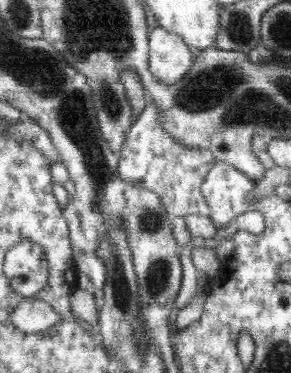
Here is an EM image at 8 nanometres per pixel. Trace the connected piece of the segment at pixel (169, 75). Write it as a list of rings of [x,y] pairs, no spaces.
[[[162,27],[149,32],[149,71],[163,83],[171,85],[191,74],[195,50],[176,33]]]

